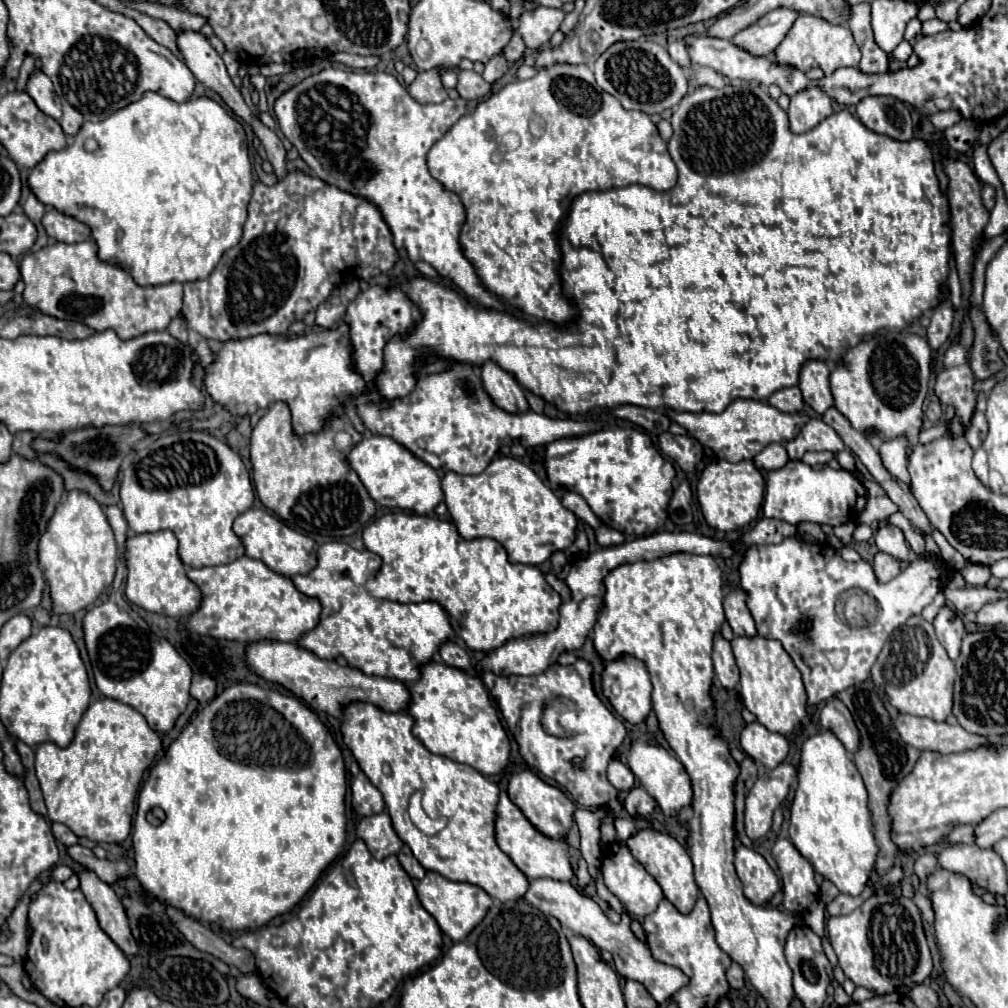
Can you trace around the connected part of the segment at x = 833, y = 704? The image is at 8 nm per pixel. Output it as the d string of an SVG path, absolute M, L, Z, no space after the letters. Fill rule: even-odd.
M838 698L828 700L826 706L820 710L820 726L836 734L836 738L844 744L850 754L856 754L860 750L860 732L854 724L850 710Z

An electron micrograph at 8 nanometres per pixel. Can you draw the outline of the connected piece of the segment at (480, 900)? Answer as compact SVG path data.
M426 872L426 876L416 884L416 892L422 906L436 918L440 930L454 942L464 940L472 932L472 928L482 922L484 914L492 906L492 898L482 888L468 882L452 882L436 872Z

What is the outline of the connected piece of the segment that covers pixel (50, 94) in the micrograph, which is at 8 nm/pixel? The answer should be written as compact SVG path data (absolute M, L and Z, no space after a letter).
M38 70L34 76L30 76L28 86L26 86L26 92L28 92L28 96L36 102L36 106L44 114L48 114L54 120L58 120L62 116L62 112L60 112L60 100L56 96L54 88L52 88L50 78L44 72Z

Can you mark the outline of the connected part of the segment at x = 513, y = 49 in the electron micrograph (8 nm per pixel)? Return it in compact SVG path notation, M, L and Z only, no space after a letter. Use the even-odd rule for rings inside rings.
M514 32L512 42L510 42L510 44L506 46L506 50L504 50L504 58L508 60L508 68L510 68L510 70L512 70L512 68L516 66L516 62L522 58L524 50L526 50L526 46L524 46L522 38L518 36L518 32Z

